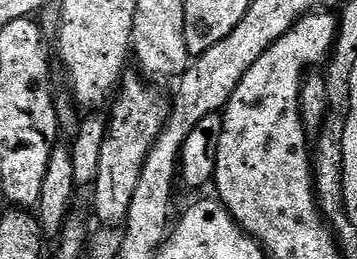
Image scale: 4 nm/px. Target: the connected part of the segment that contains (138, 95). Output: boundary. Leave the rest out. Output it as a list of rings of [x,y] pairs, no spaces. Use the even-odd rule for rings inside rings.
[[[125,80],[119,97],[120,103],[108,121],[108,134],[102,143],[100,176],[94,186],[96,217],[104,227],[120,227],[127,222],[130,205],[134,203],[134,191],[138,191],[138,181],[142,179],[142,171],[146,167],[146,159],[170,116],[169,99],[167,101],[152,85]]]

